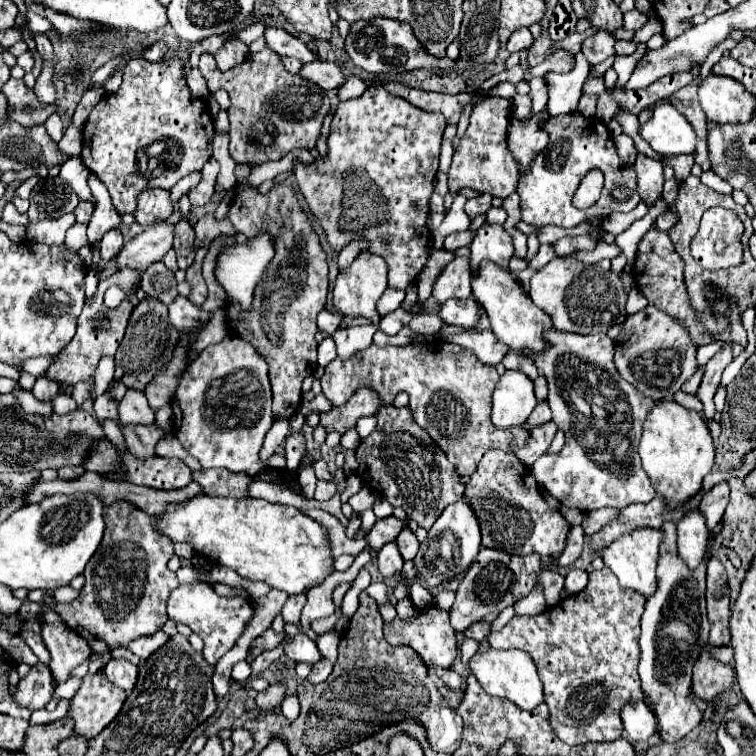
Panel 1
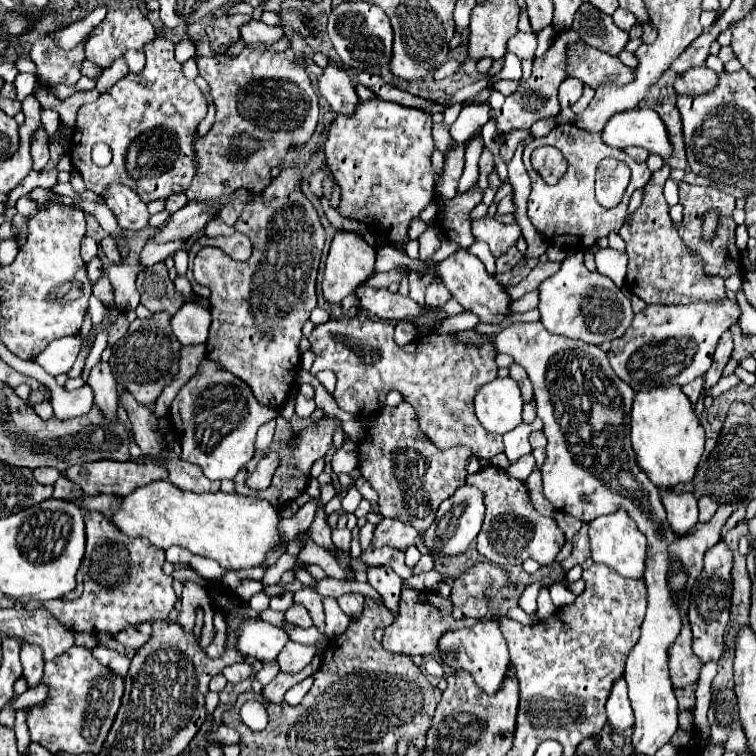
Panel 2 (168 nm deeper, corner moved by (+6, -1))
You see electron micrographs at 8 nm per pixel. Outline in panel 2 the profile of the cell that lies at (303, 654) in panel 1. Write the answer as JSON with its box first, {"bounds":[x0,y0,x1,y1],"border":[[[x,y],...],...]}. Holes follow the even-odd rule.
{"bounds":[236,619,288,661],"border":[[[262,619],[242,621],[238,627],[236,649],[260,661],[276,661],[280,649],[288,643],[288,635]]]}

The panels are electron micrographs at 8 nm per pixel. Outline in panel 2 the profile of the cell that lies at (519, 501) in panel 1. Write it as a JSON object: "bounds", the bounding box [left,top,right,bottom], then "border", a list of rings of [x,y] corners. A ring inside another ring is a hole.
{"bounds":[466,467,566,567],"border":[[[486,467],[474,475],[468,475],[466,483],[472,483],[486,493],[486,517],[476,539],[480,555],[502,567],[522,565],[526,559],[534,559],[540,565],[554,563],[566,537],[552,517],[544,517],[532,507],[528,489],[522,481],[510,479],[504,471],[498,471],[496,467]]]}

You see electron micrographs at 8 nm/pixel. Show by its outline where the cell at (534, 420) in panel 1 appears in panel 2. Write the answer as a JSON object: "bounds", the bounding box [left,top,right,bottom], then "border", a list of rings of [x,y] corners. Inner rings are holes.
{"bounds":[504,417,543,463],"border":[[[538,417],[534,419],[534,423],[530,423],[530,425],[520,423],[516,429],[512,429],[512,431],[508,431],[504,435],[504,445],[506,445],[504,453],[506,453],[506,457],[508,457],[510,463],[516,463],[522,455],[532,453],[532,447],[528,443],[528,435],[534,429],[543,429],[543,422]]]}

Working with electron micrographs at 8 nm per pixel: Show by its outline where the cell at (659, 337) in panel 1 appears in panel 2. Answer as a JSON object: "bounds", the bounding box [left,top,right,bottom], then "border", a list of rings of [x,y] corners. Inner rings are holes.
{"bounds":[608,297,740,391],"border":[[[724,297],[716,303],[698,301],[668,307],[648,305],[644,311],[634,315],[628,331],[620,339],[612,341],[612,347],[608,351],[610,365],[614,373],[634,391],[668,385],[682,387],[708,371],[720,335],[736,325],[740,315],[740,305],[732,297]]]}

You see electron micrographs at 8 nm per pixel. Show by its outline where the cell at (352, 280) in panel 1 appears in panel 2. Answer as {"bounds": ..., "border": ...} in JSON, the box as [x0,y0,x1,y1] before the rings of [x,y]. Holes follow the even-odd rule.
{"bounds":[322,231,376,303],"border":[[[336,231],[332,245],[330,245],[328,259],[326,259],[324,279],[322,279],[322,293],[324,293],[326,301],[340,303],[346,295],[350,295],[354,291],[356,283],[364,283],[374,273],[374,263],[376,263],[374,247],[370,247],[358,233]]]}

